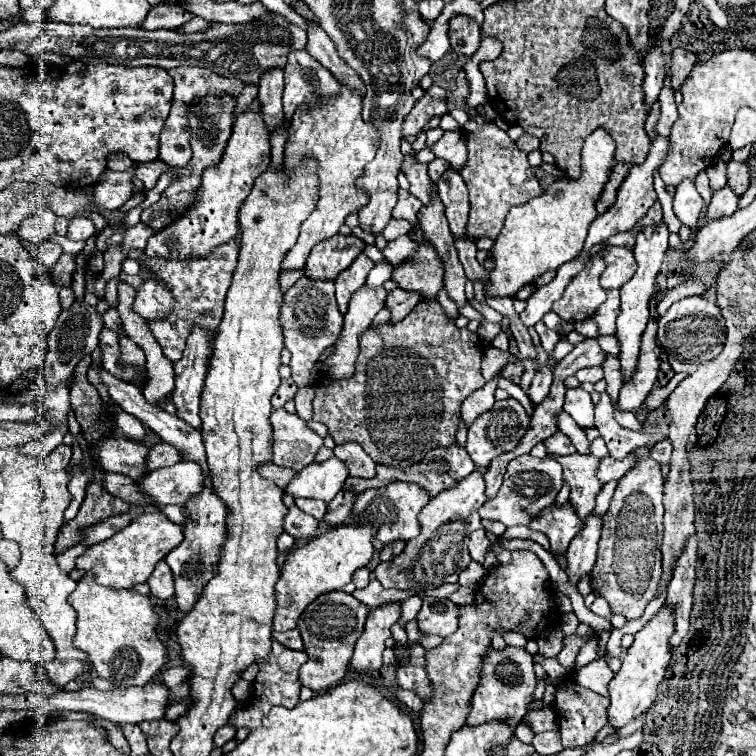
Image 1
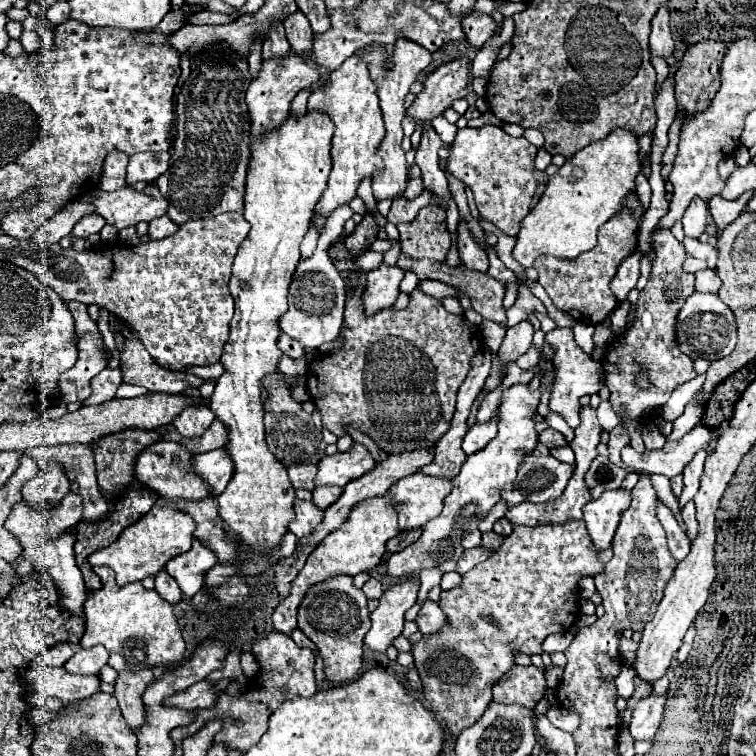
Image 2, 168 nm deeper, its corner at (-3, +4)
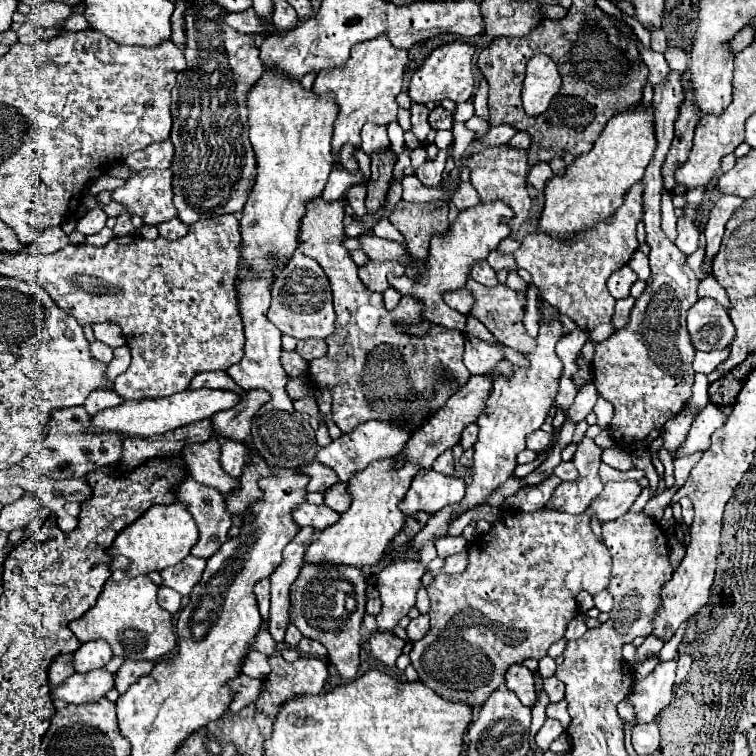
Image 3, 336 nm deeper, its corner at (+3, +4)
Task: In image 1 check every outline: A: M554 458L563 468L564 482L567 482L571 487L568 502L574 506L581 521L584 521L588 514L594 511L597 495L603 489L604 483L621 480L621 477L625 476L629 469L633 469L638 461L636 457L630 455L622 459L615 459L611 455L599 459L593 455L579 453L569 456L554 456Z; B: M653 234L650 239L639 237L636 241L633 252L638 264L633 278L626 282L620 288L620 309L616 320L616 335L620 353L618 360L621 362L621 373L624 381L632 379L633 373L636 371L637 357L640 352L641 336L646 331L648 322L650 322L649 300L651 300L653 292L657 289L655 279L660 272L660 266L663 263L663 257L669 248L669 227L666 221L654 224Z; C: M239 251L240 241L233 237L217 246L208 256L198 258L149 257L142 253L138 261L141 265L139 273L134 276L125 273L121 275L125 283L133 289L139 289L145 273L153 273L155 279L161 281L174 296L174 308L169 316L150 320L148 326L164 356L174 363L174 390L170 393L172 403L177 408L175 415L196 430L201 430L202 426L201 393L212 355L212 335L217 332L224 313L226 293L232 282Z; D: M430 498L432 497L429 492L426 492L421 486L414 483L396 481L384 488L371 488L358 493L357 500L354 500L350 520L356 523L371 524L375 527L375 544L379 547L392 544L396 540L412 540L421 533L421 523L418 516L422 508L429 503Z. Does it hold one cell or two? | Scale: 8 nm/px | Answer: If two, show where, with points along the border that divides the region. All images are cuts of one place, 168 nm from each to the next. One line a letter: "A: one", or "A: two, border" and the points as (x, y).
A: two, border (600, 459), (596, 469), (596, 476), (604, 482)
B: one
C: two, border (211, 335), (201, 325), (196, 324), (185, 339), (182, 355), (174, 363)
D: one

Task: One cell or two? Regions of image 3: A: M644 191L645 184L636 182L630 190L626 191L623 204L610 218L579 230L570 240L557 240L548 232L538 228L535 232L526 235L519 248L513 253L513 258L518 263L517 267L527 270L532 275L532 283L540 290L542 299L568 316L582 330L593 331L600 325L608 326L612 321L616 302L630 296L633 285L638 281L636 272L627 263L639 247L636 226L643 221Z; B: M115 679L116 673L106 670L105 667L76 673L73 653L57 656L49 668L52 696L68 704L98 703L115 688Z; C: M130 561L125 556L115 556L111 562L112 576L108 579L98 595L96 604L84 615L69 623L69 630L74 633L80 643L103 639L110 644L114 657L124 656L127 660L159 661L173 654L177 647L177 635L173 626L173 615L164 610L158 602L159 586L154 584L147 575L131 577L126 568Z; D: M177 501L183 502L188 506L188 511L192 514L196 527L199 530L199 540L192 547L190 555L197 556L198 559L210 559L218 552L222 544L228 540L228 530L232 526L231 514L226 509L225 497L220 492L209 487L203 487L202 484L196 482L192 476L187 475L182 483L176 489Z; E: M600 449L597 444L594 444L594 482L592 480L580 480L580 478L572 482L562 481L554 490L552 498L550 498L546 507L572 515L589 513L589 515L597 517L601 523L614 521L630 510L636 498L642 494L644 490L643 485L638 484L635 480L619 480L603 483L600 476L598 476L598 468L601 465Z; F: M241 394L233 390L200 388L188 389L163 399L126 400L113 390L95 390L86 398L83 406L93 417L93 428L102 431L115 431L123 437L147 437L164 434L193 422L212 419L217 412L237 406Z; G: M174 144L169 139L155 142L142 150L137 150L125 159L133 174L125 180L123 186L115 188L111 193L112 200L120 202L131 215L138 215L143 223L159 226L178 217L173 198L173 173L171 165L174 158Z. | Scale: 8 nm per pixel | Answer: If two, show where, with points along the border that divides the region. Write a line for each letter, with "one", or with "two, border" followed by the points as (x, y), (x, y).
A: two, border (626, 262), (606, 280), (606, 289), (617, 300)
B: two, border (75, 673), (64, 683), (52, 691)
C: one
D: one
E: two, border (605, 483), (601, 491), (587, 507), (587, 512)
F: two, border (123, 401), (115, 406), (101, 409), (93, 417)
G: two, border (170, 169), (146, 168), (133, 173)

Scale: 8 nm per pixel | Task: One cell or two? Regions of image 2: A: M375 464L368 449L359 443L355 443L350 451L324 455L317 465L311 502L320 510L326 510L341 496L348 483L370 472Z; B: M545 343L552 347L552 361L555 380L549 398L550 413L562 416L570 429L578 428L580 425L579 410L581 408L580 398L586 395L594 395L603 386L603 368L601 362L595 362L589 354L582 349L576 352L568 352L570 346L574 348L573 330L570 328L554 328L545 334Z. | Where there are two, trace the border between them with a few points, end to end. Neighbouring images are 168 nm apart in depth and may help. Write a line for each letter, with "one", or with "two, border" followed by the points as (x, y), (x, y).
A: two, border (315, 487), (319, 485), (332, 485), (339, 486), (342, 489)
B: one

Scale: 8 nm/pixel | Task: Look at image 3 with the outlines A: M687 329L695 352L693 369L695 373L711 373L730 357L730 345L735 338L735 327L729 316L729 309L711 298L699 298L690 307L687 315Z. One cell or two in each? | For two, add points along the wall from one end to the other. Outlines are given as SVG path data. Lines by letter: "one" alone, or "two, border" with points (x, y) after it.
A: two, border (729, 345), (719, 350), (697, 351)

